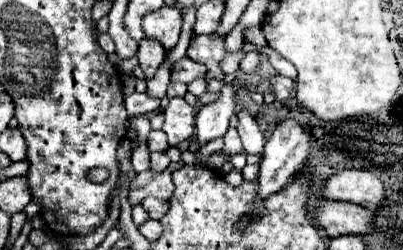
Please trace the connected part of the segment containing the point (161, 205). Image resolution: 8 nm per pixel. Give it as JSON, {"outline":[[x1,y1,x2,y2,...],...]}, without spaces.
{"outline":[[151,196,144,198,140,204,142,204,142,208,148,212,148,216,150,216,152,220,160,220,162,214,169,208,169,202,167,200]]}

